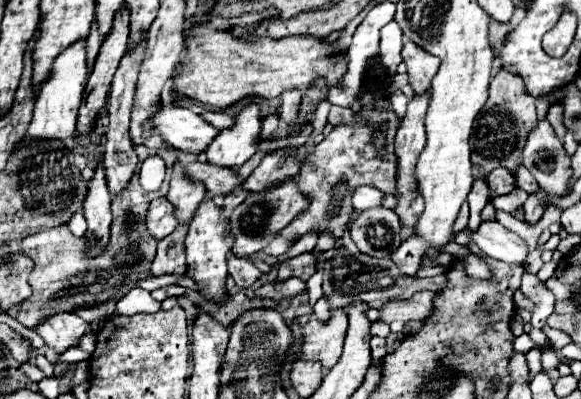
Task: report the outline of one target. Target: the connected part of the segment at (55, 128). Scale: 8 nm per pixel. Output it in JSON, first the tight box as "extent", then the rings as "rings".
{"extent":[23,41,87,145],"rings":[[[85,41],[73,43],[63,55],[59,55],[53,63],[53,71],[49,79],[41,85],[37,101],[35,101],[35,111],[33,111],[33,121],[23,137],[23,145],[29,145],[35,139],[67,139],[73,137],[75,125],[77,125],[77,109],[81,103],[83,95],[83,83],[87,79],[87,63],[85,63]]]}

